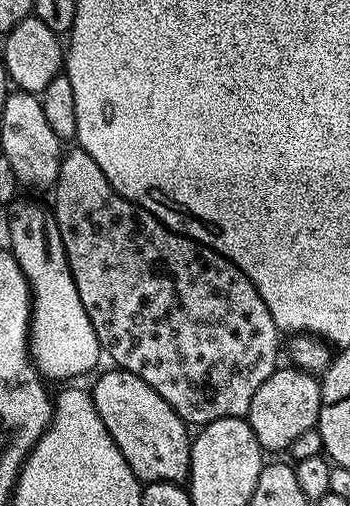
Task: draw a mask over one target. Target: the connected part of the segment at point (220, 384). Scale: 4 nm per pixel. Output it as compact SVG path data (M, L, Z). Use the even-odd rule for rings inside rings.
M72 148L71 154L62 158L59 167L59 180L53 186L55 193L55 205L53 212L55 222L61 231L61 243L65 247L65 255L69 271L71 272L73 283L75 284L77 295L81 301L81 307L85 309L85 315L97 335L102 352L107 353L116 361L118 368L125 373L132 373L142 380L165 403L173 407L173 411L182 421L187 422L191 427L202 427L211 421L225 420L227 417L246 418L247 412L251 410L253 397L263 383L276 371L279 361L279 337L281 330L273 323L273 315L269 315L269 309L261 299L259 292L255 290L254 284L248 281L234 265L222 263L214 265L211 261L198 261L195 257L186 257L183 253L174 253L171 249L162 249L151 237L146 237L143 233L135 230L135 225L131 221L122 221L117 214L111 210L111 197L113 190L102 173L91 163L90 157L82 149Z

